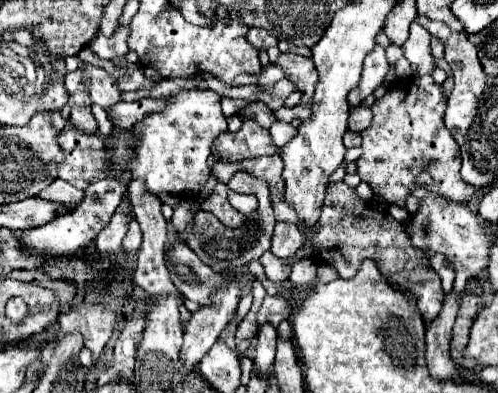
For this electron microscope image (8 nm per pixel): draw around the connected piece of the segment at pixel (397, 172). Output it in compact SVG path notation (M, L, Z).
M413 76L413 78L407 78L405 82L395 82L393 86L389 86L389 92L381 100L375 100L375 104L371 106L373 120L371 120L371 126L361 132L363 156L357 160L357 166L359 166L357 174L361 176L363 182L371 186L375 194L383 196L389 204L405 208L405 200L415 186L423 186L455 202L469 202L471 196L475 194L475 188L463 182L459 174L459 168L461 168L459 146L449 134L449 130L445 130L445 124L443 124L445 102L447 100L443 98L441 86L435 84L431 76Z

